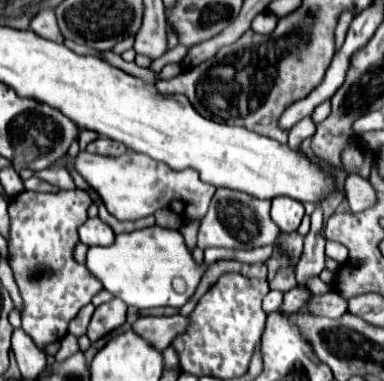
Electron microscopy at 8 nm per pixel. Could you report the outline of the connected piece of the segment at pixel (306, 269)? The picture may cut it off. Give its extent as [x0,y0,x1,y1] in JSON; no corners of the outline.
[295,203,325,287]

